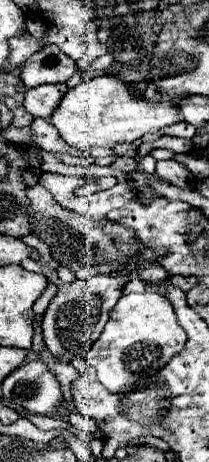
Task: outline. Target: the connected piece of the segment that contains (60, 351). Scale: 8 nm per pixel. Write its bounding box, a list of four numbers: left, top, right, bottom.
[43,275,125,363]

